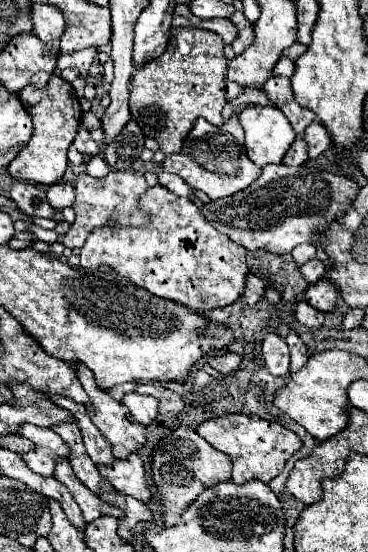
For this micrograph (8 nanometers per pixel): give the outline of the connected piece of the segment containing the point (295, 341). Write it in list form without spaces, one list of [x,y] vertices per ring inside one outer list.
[[[290,329],[290,333],[286,335],[286,343],[290,347],[290,355],[292,355],[292,363],[290,363],[290,371],[298,371],[306,361],[308,361],[308,349],[302,343],[302,339],[298,337],[298,333],[294,329]]]

